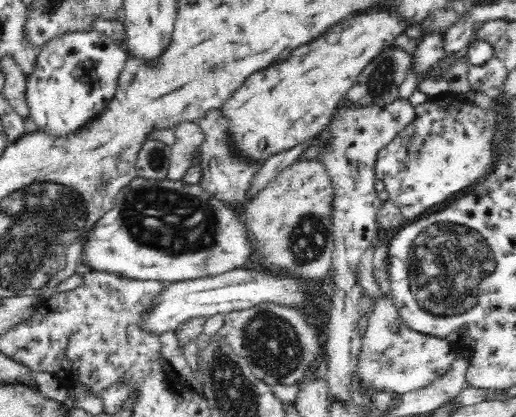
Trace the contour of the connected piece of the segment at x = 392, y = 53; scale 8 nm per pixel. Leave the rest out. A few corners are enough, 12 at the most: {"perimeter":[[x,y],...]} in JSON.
{"perimeter":[[388,46],[345,97],[378,106],[401,99],[410,55]]}

